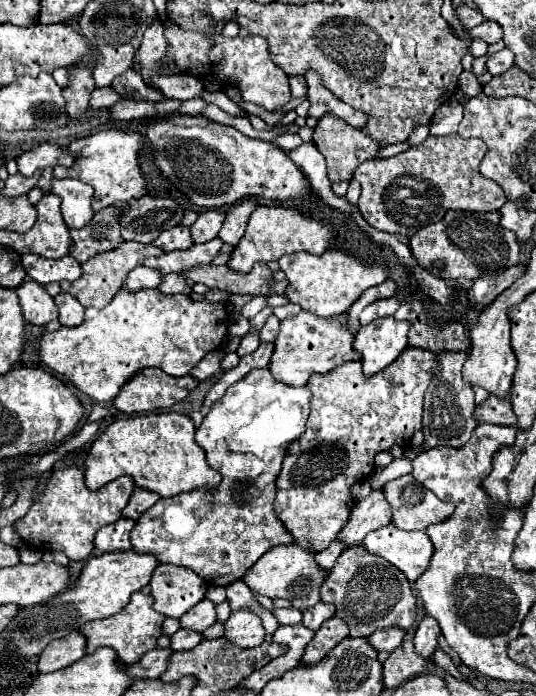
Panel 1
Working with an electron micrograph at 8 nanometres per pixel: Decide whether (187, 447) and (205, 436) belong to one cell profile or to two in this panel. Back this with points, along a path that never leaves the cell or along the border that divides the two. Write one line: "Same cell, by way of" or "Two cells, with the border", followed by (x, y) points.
Two cells, with the border (220, 474), (217, 470), (211, 468), (211, 465), (207, 462), (205, 451), (195, 442), (194, 435), (196, 429)

